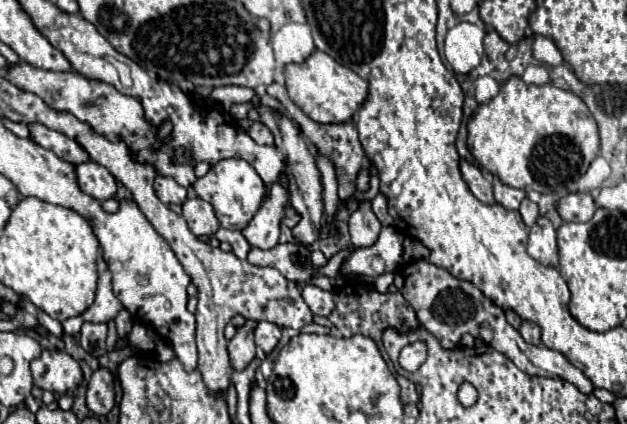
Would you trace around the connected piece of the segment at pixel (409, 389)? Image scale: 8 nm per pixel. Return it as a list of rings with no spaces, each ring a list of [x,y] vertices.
[[[396,376],[396,380],[398,380],[398,384],[400,384],[400,388],[402,388],[402,392],[400,392],[400,400],[402,400],[402,404],[416,404],[418,402],[418,390],[416,390],[416,384],[410,384],[410,380],[406,380],[406,378],[402,378],[402,376]]]

